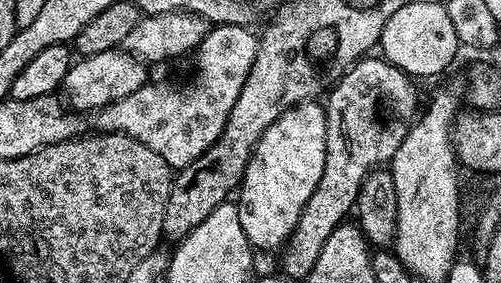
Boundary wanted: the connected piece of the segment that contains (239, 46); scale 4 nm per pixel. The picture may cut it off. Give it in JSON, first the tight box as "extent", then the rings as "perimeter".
{"extent":[94,23,258,169],"perimeter":[[[228,23],[212,26],[194,52],[195,76],[191,83],[184,87],[174,87],[171,83],[148,81],[141,89],[137,89],[137,93],[129,93],[129,97],[121,97],[121,101],[113,101],[107,107],[101,107],[94,112],[94,130],[99,133],[128,135],[141,141],[141,145],[153,149],[153,153],[160,155],[173,169],[188,167],[219,139],[233,105],[237,105],[237,97],[245,85],[245,77],[257,57],[258,48],[256,32],[251,32],[247,27]]]}

